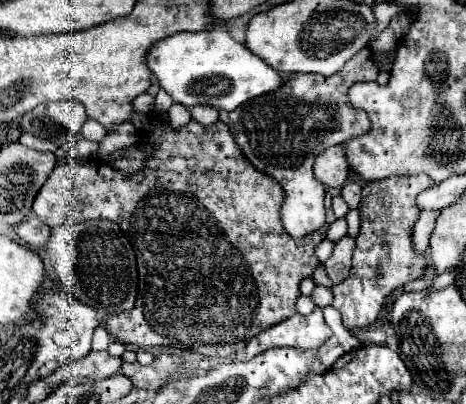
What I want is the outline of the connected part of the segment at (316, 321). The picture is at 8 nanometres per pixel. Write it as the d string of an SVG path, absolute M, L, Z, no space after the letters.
M316 306L312 314L302 316L294 314L254 336L244 352L244 358L250 360L252 356L268 350L268 348L282 348L282 346L296 346L302 350L316 350L322 346L324 340L332 336L332 330L322 318L322 308Z

